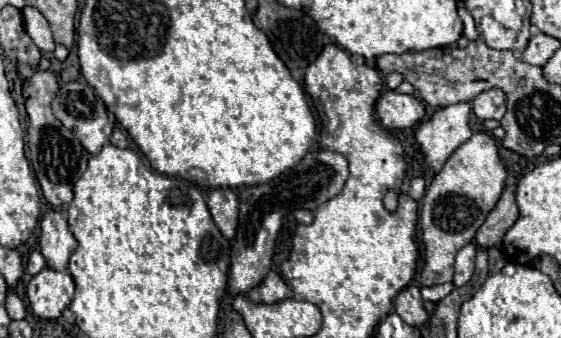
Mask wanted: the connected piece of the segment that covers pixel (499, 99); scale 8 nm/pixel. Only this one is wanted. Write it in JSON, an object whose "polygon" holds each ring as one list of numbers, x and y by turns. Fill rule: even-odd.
{"polygon":[[492,88,492,90,486,90,482,94,478,94,472,102,472,112,480,118,480,120,488,120,488,118,494,118,494,120,500,120,506,112,506,96,502,90,498,88]]}

